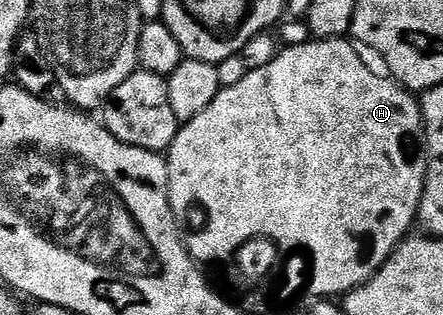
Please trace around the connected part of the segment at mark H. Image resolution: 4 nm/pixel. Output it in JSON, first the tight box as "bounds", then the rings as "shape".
{"bounds":[165,37,427,297],"shape":[[[343,37],[315,39],[295,46],[284,46],[267,65],[256,71],[248,71],[238,85],[222,88],[213,105],[205,109],[205,113],[197,113],[193,121],[180,126],[165,155],[167,192],[175,223],[179,226],[179,234],[183,236],[183,243],[192,259],[198,261],[215,259],[215,255],[227,255],[227,251],[231,251],[235,243],[243,243],[247,235],[259,235],[259,231],[263,231],[266,235],[275,235],[275,239],[279,239],[279,243],[284,243],[286,247],[291,247],[291,243],[307,243],[307,247],[315,251],[315,291],[320,291],[324,297],[343,297],[353,288],[368,283],[396,247],[408,238],[412,230],[410,227],[414,228],[417,223],[427,172],[419,101],[406,87],[399,86],[386,74],[374,75],[370,65],[355,52],[356,44],[351,41],[346,43],[347,41]]]}

